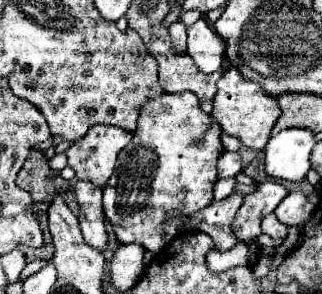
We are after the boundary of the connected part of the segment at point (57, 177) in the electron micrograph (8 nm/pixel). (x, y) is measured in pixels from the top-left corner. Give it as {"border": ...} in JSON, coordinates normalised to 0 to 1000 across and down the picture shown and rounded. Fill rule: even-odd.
{"border":[[[96,510],[65,585],[53,592],[53,633],[78,639],[96,660],[102,728],[121,735],[127,776],[146,776],[146,707],[158,694],[158,673],[171,673],[183,639],[208,639],[214,619],[196,612],[183,585],[152,571],[127,510]]]}

